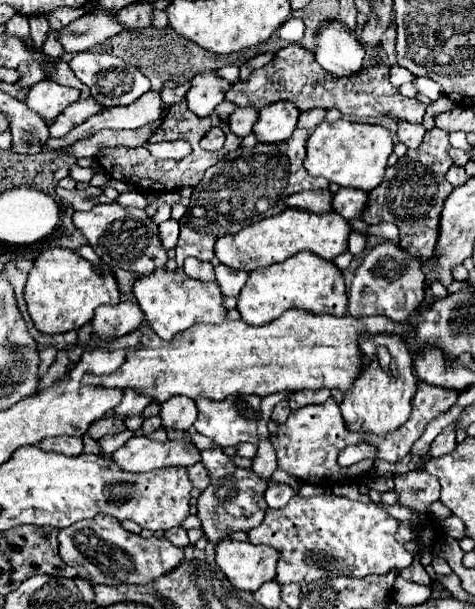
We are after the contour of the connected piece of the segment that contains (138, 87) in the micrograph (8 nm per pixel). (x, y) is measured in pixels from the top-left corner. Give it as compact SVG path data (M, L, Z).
M82 52L74 54L70 60L70 68L74 70L76 78L90 88L90 94L94 100L98 100L102 106L128 106L134 100L138 100L144 92L150 90L148 78L136 70L132 64L126 64L122 58L110 56L110 54L94 54L94 52Z

